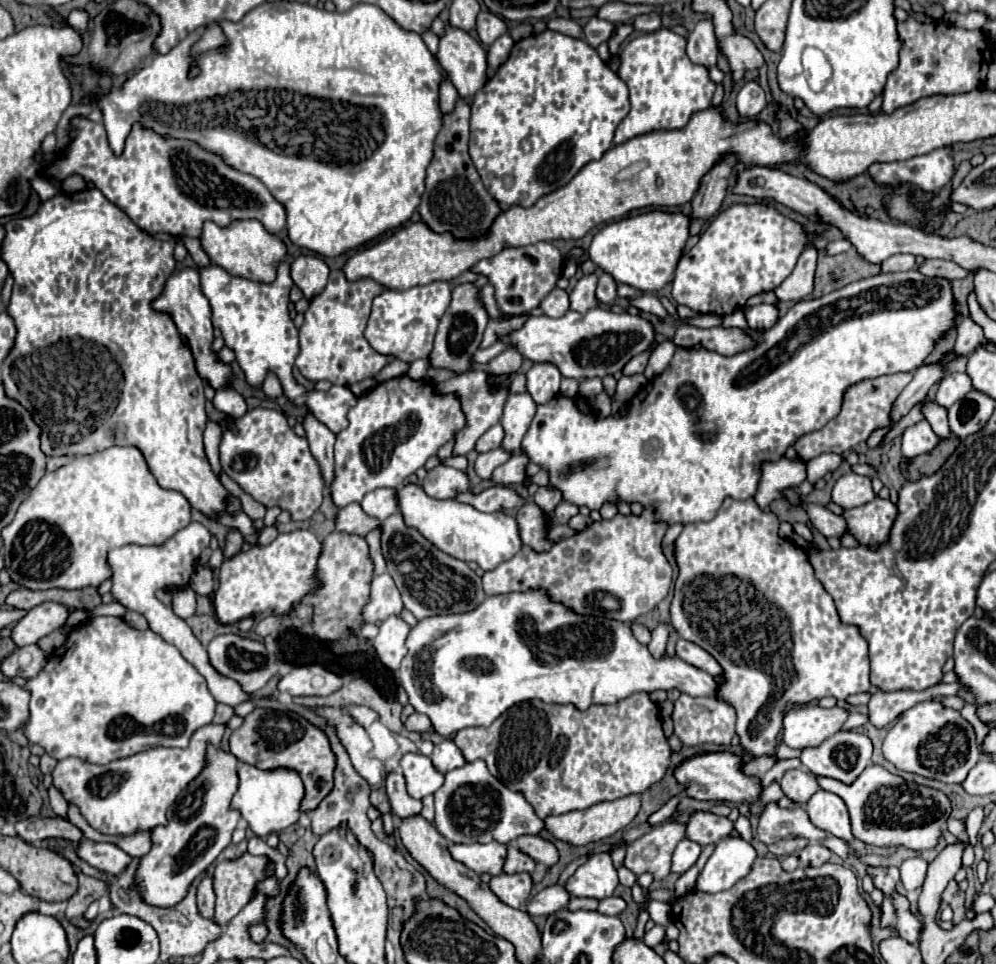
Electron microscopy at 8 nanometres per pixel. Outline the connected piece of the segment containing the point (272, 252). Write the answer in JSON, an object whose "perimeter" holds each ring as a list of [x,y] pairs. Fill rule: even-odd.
{"perimeter":[[[207,221],[201,233],[201,245],[213,265],[223,267],[231,275],[245,277],[257,283],[273,283],[279,263],[287,259],[285,243],[275,233],[269,233],[259,221],[235,221],[225,229],[215,225],[213,221]]]}

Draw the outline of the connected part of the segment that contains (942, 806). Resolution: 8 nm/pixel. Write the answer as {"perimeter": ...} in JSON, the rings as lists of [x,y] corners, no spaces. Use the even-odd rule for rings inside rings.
{"perimeter":[[[869,765],[851,785],[833,777],[815,777],[819,787],[837,793],[851,815],[853,835],[869,845],[905,845],[909,849],[929,849],[947,827],[951,805],[945,793],[905,781],[881,765]]]}

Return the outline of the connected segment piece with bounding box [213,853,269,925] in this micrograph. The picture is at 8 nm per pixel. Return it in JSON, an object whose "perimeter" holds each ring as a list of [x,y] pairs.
{"perimeter":[[[245,853],[235,861],[221,861],[215,867],[215,921],[225,925],[229,923],[253,895],[253,887],[263,879],[263,867],[267,857],[255,857]]]}

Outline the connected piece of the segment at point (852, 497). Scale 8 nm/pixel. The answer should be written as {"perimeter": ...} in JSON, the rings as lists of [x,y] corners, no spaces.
{"perimeter":[[[857,473],[839,477],[837,483],[833,485],[833,493],[831,493],[831,501],[843,509],[865,505],[873,497],[875,497],[875,493],[871,489],[871,479],[857,475]]]}

